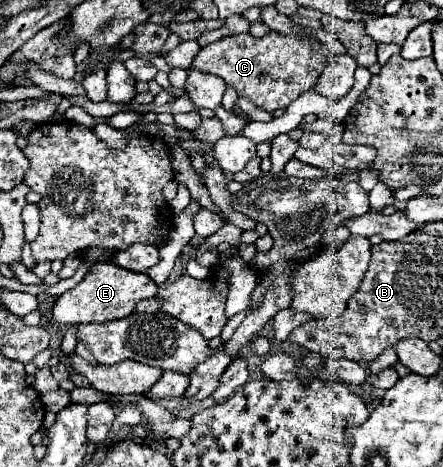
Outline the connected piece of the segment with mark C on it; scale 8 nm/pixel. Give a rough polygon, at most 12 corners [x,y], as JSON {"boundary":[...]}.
{"boundary":[[269,32],[203,46],[189,68],[275,112],[319,82],[327,46]]}

